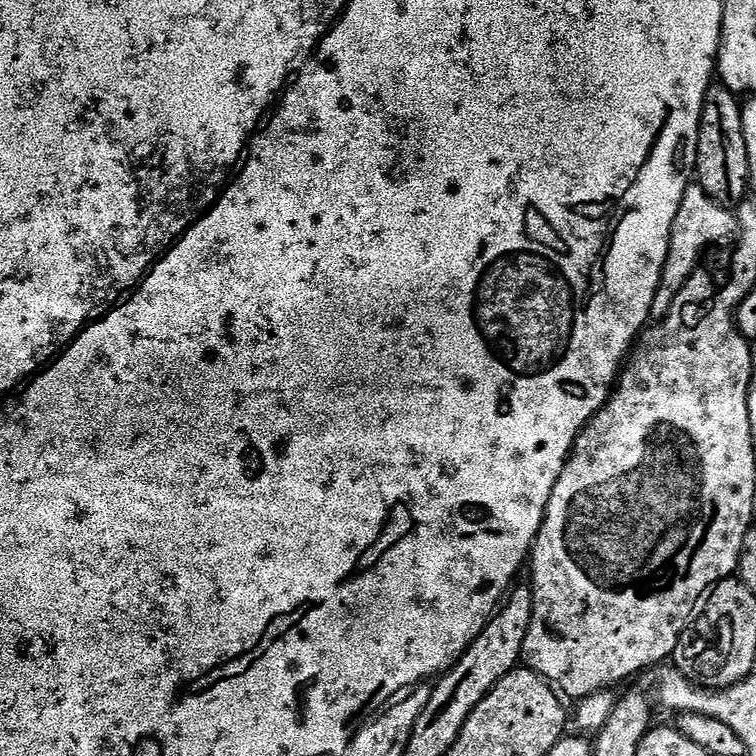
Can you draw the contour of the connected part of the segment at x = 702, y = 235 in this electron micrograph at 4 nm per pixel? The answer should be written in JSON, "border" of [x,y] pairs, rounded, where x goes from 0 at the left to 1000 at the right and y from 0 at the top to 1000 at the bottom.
{"border":[[[923,241],[910,245],[907,257],[902,257],[902,272],[897,275],[897,288],[892,288],[892,299],[886,304],[886,331],[881,336],[881,352],[876,357],[876,368],[870,384],[865,389],[862,401],[864,425],[877,423],[880,415],[892,405],[892,394],[902,378],[922,358],[926,337],[935,328],[942,328],[946,323],[958,323],[972,319],[979,311],[979,296],[974,291],[974,282],[967,275],[958,275]]]}

